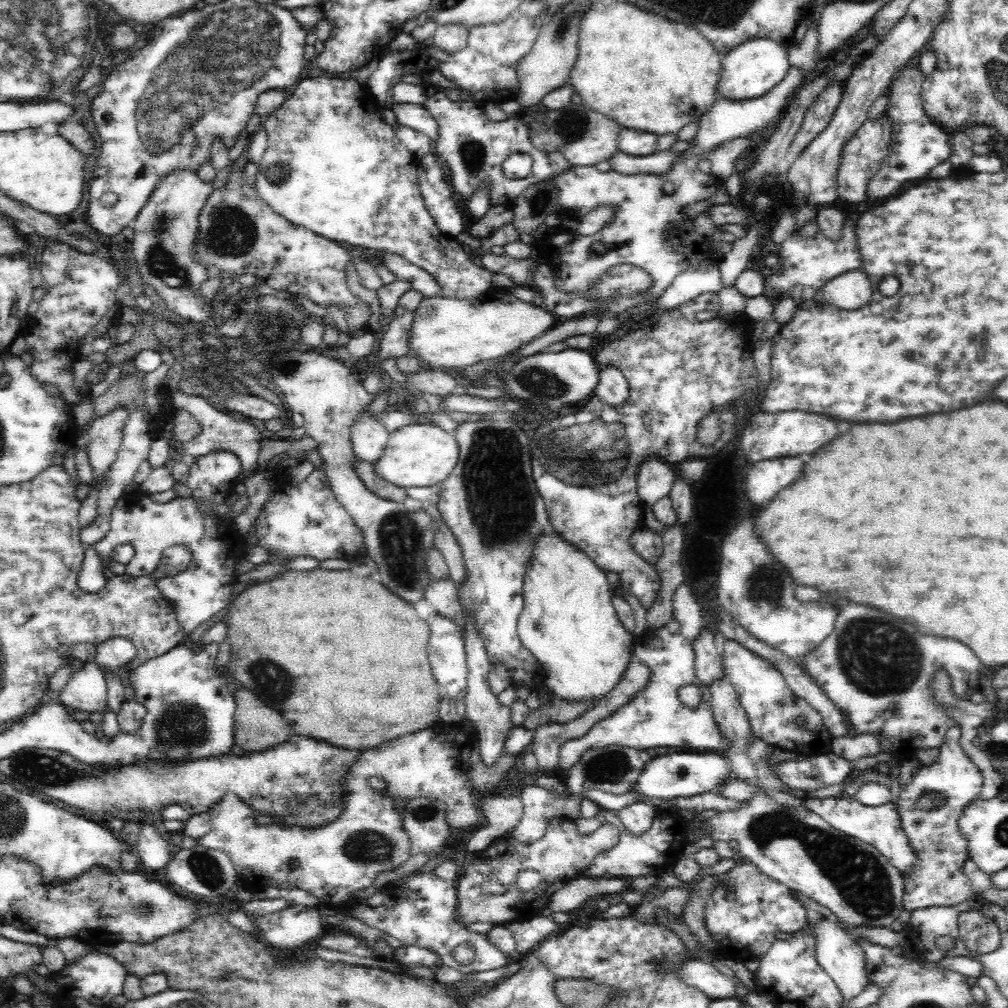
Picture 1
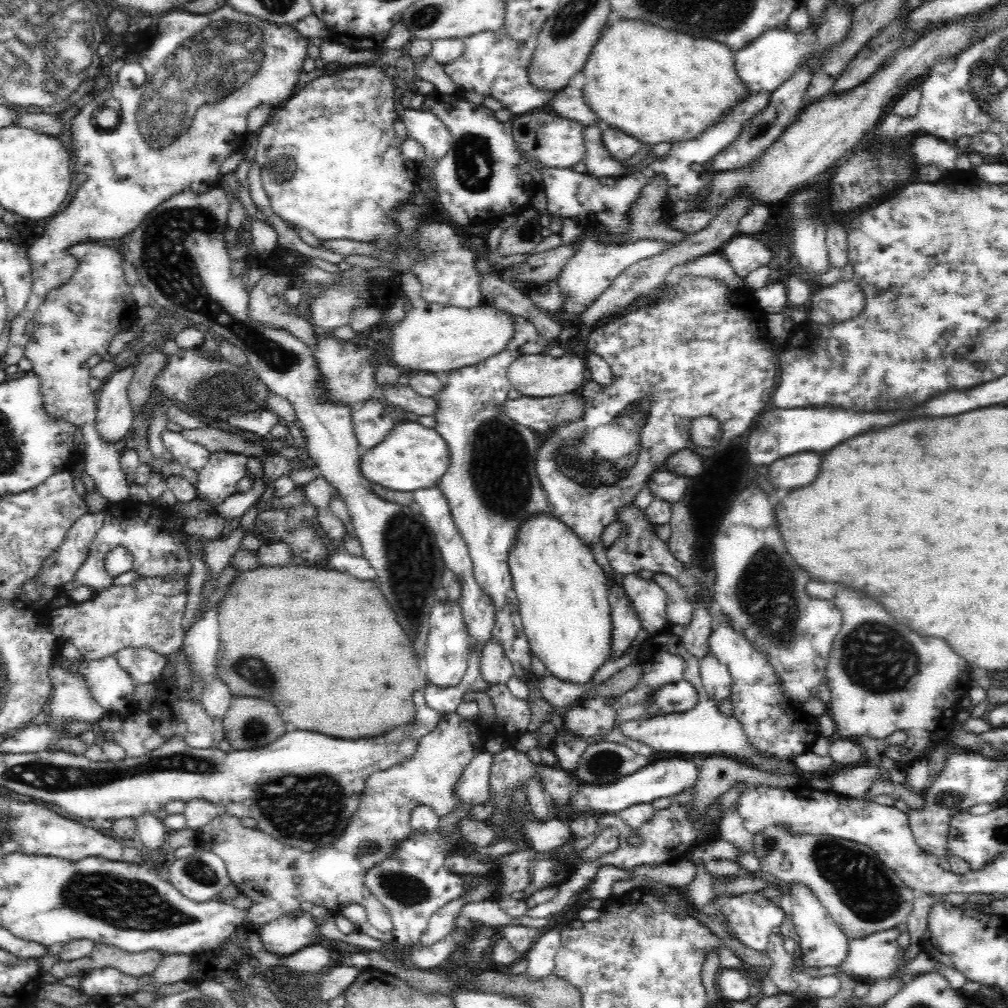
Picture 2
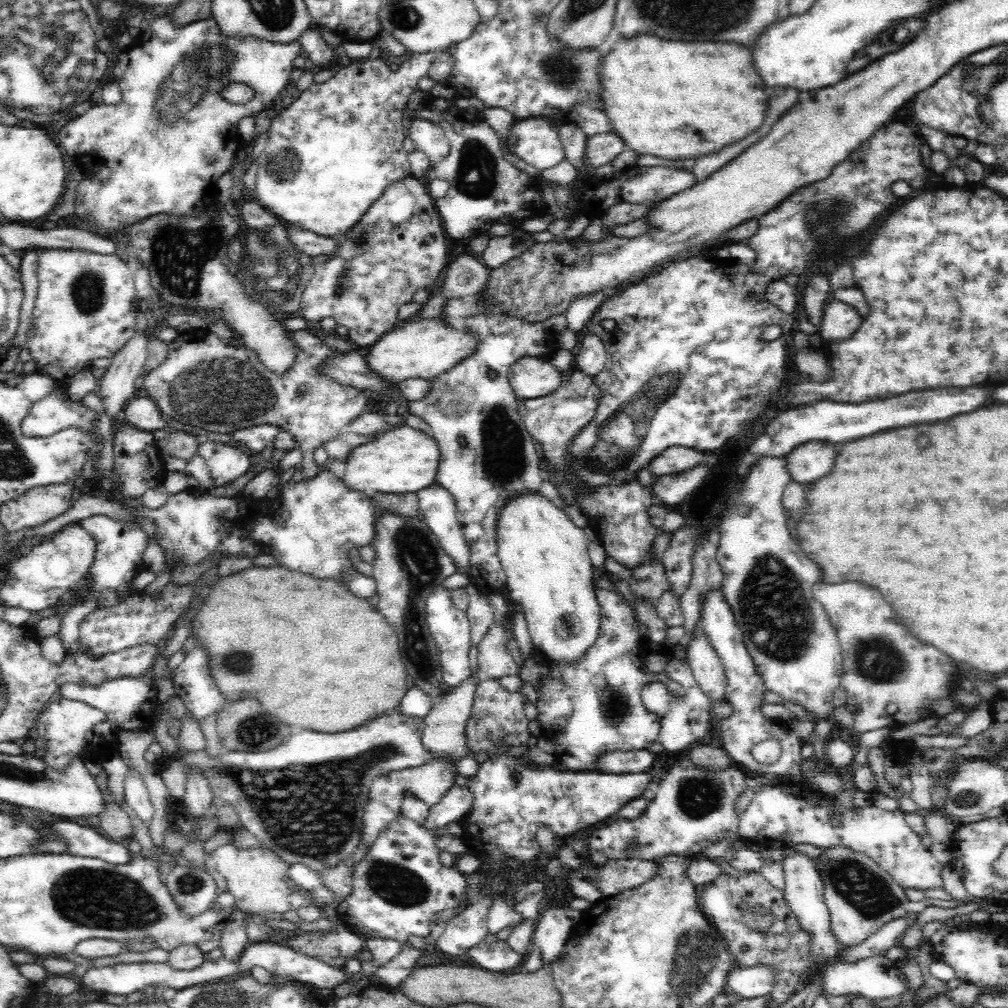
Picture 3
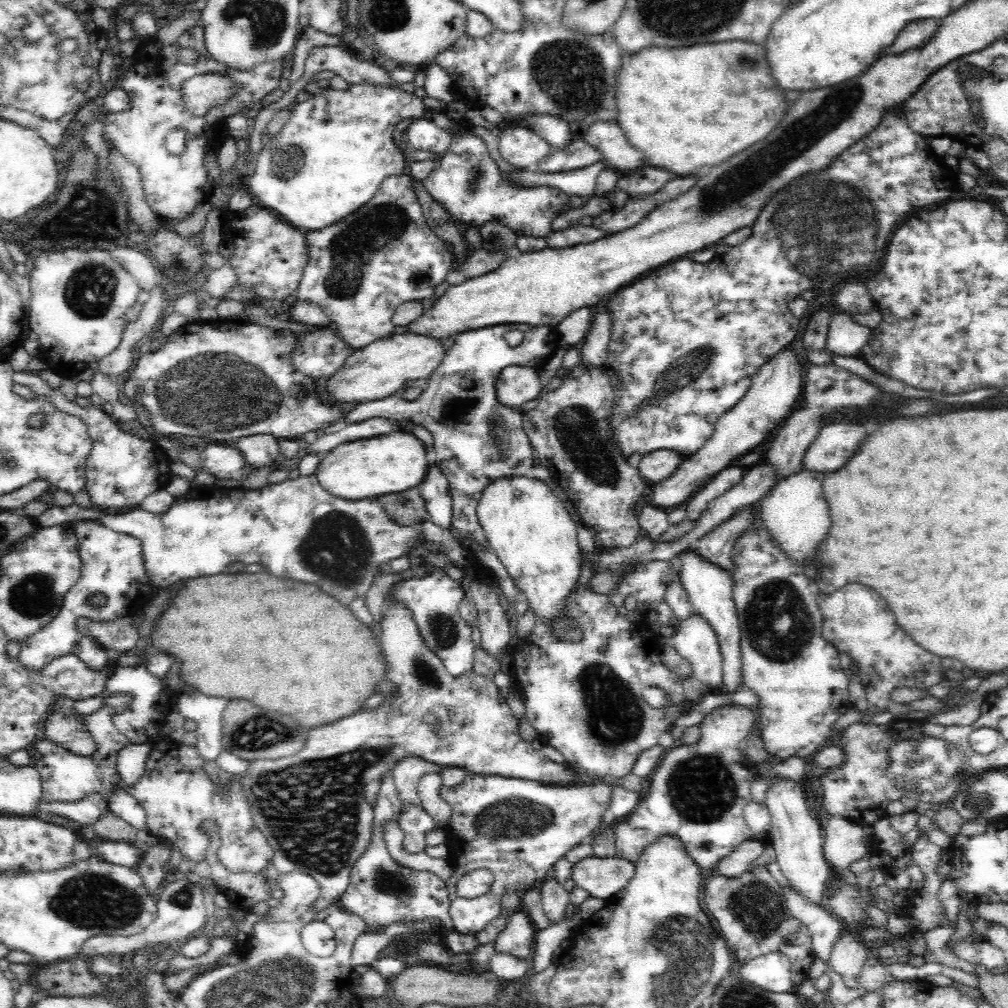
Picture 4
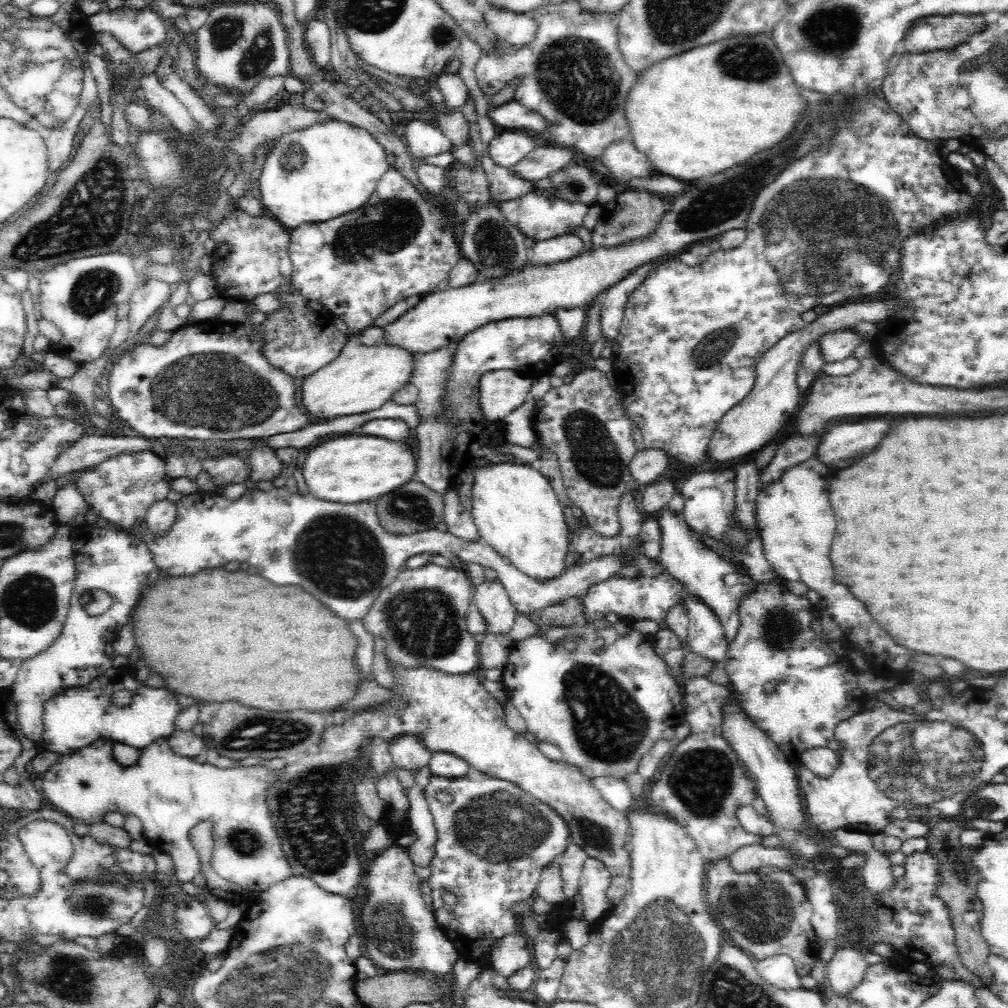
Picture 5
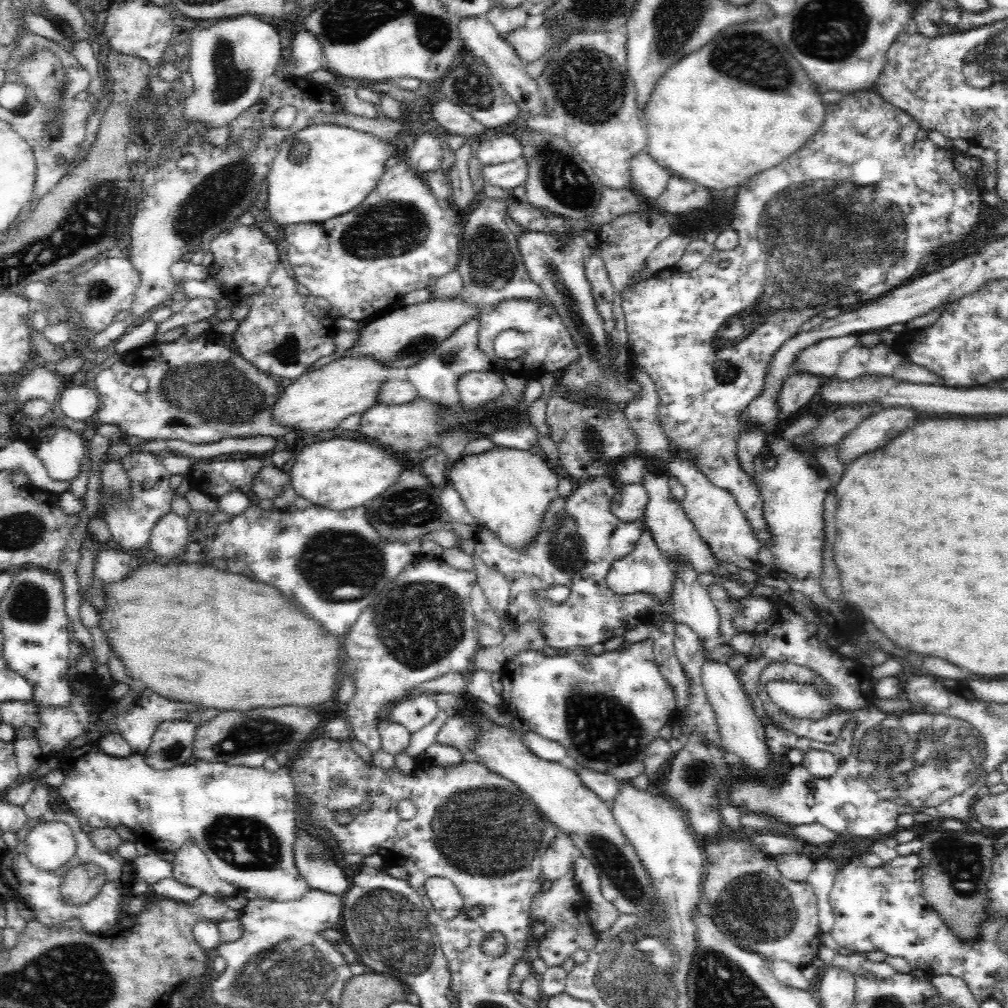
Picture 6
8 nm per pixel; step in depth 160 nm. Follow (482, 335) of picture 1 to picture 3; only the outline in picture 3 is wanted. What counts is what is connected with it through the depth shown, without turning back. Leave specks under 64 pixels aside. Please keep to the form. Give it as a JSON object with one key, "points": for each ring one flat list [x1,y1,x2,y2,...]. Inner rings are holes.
{"points":[[435,318,400,323,363,351,366,369,378,375,384,383,394,386,411,378,427,381,436,378,442,372,450,370,454,364,458,364,462,358,472,354,474,346,476,346,474,333,454,331,452,327,444,327]]}

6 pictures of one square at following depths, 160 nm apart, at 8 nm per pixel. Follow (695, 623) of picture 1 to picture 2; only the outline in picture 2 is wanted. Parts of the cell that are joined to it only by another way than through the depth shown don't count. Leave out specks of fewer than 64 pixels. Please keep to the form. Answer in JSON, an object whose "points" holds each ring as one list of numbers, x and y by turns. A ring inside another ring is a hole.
{"points":[[654,573,652,581,662,587,667,594,667,620,671,626,688,626,692,616,692,604,680,583,667,574]]}

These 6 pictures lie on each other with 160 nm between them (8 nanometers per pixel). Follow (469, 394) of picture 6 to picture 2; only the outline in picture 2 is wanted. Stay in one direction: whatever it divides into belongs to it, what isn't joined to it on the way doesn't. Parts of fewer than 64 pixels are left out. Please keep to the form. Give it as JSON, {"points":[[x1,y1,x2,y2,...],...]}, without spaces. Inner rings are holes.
{"points":[[529,354,516,358,507,368,507,377,514,390,522,397,546,398,579,391,588,381,584,360,576,355,565,354,560,358,550,355]]}

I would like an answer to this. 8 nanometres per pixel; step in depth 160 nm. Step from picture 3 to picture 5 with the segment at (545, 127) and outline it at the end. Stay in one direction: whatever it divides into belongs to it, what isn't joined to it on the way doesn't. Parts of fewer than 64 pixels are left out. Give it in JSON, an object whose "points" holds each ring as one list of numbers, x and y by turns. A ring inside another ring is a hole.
{"points":[[518,130,504,131,488,142,486,153,496,165,510,169,516,162,520,162,530,150,536,147,536,141]]}

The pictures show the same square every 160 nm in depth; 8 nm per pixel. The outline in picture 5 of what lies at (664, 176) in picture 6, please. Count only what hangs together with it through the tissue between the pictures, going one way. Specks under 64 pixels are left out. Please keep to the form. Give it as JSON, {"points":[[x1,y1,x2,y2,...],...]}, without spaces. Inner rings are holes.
{"points":[[631,136,610,145,603,154,603,163,624,183,631,178,650,178,656,174,648,157,635,147]]}

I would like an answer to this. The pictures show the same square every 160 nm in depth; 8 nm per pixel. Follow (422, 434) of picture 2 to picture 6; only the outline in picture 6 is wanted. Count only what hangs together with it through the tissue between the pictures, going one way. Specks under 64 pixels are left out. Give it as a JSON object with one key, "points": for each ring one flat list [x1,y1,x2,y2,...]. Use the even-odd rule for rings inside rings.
{"points":[[332,438,306,445,292,459,287,471,290,474,290,486,296,496,316,506,343,511,364,506,368,500,382,494,388,486,399,480,403,467,374,444]]}

